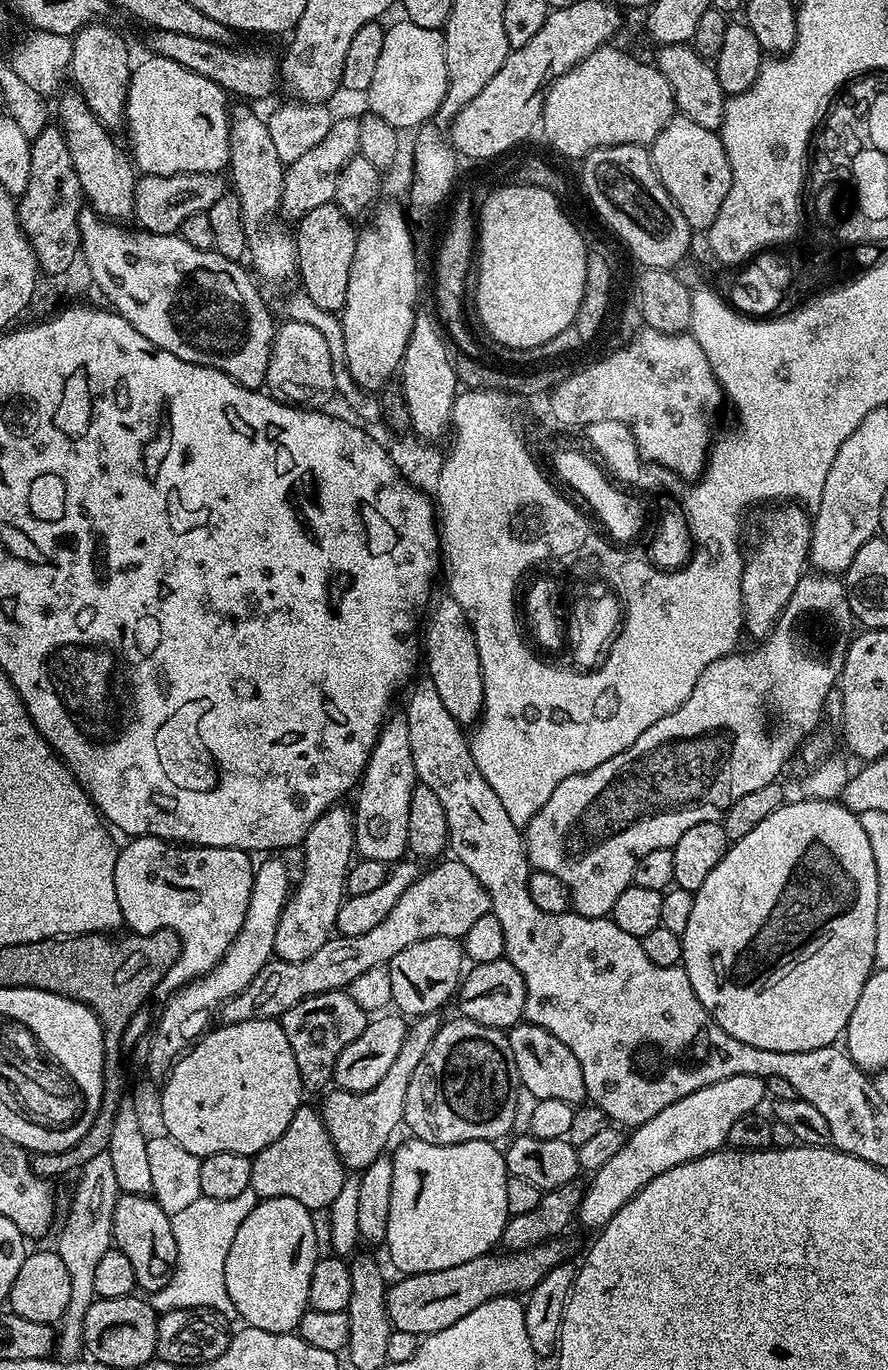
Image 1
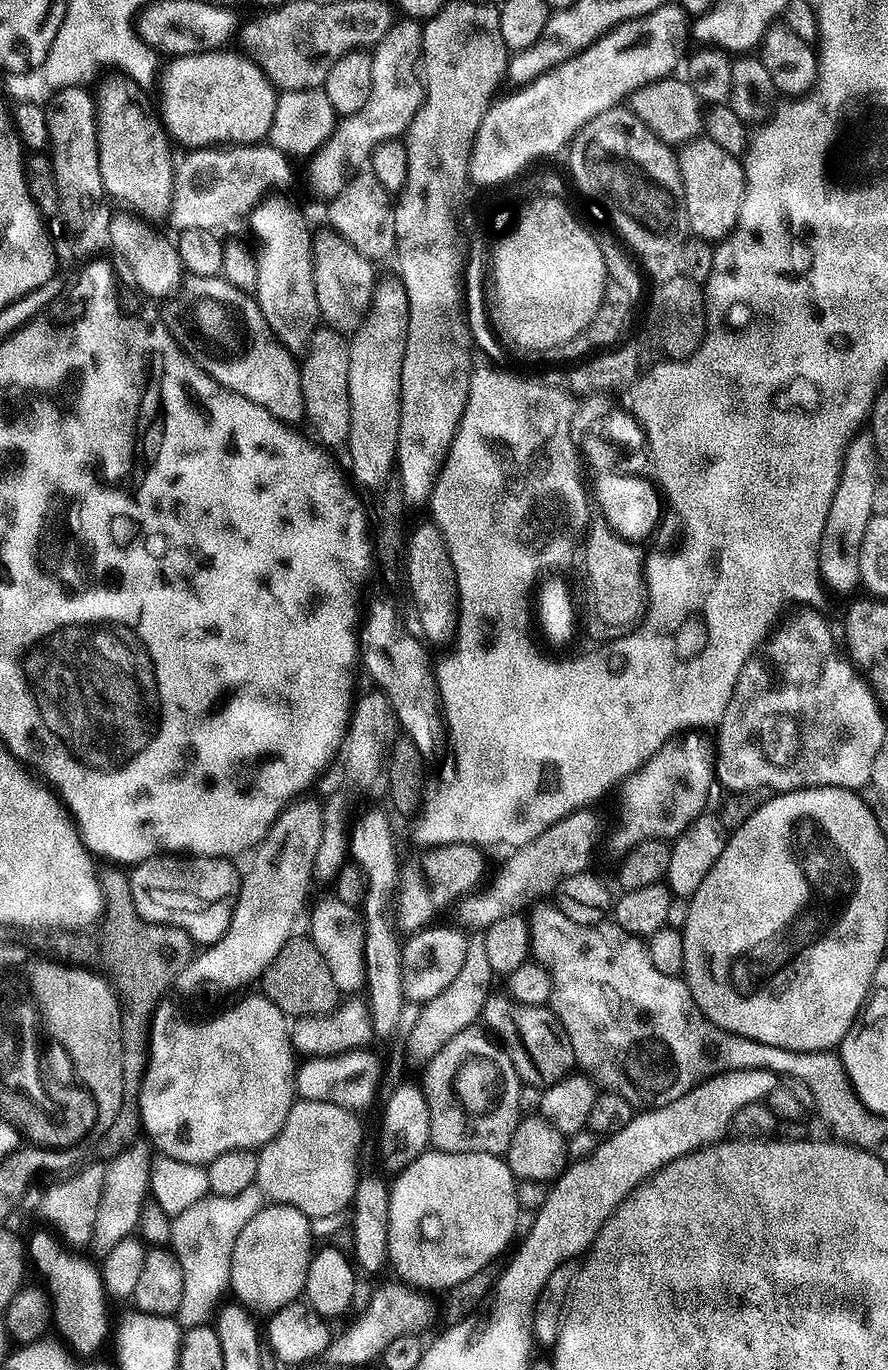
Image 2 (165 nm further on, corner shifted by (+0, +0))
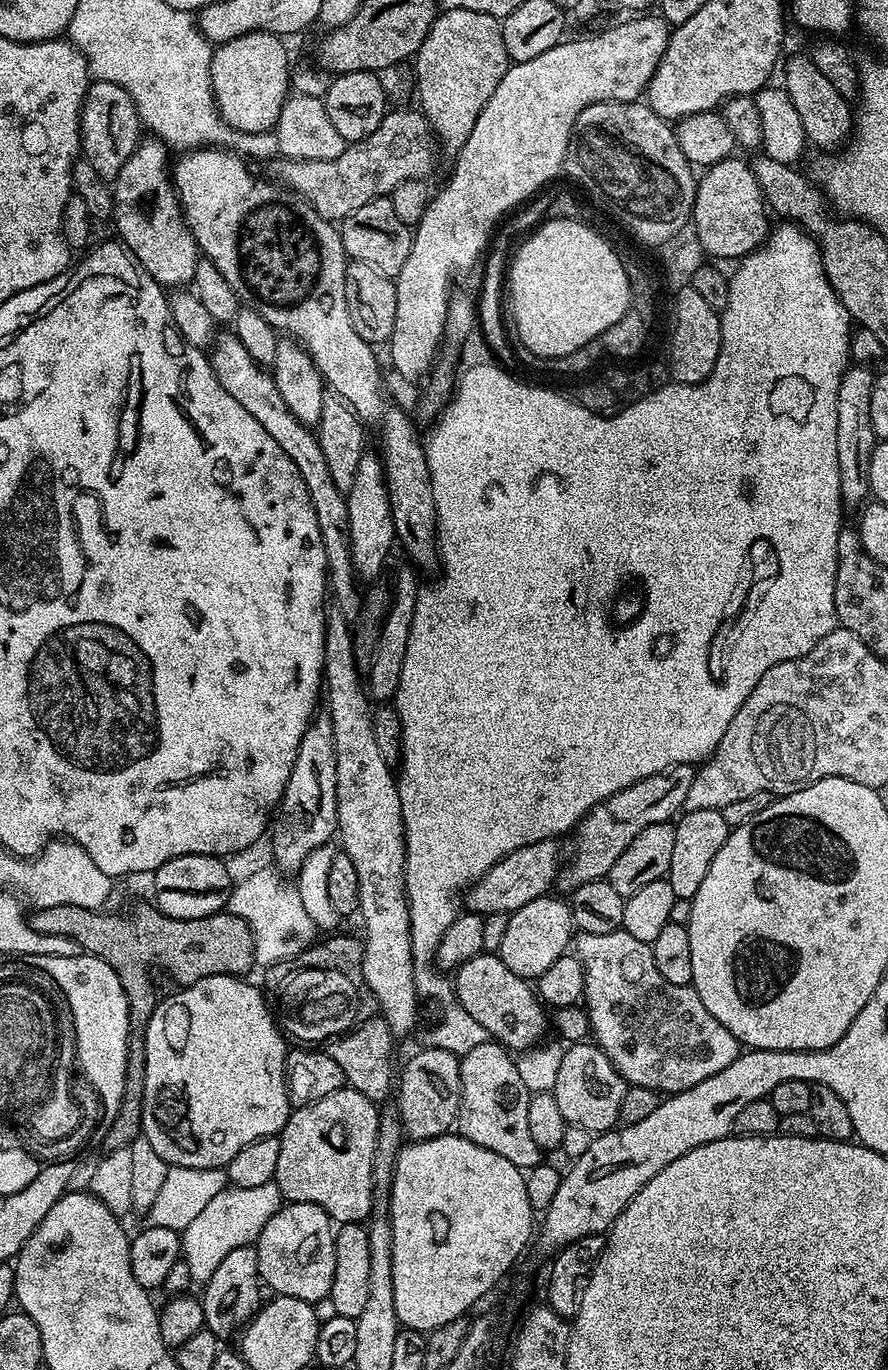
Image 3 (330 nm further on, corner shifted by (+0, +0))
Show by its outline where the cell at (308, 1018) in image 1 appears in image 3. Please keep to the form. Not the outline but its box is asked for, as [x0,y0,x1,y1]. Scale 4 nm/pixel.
[326,1019,398,1102]

